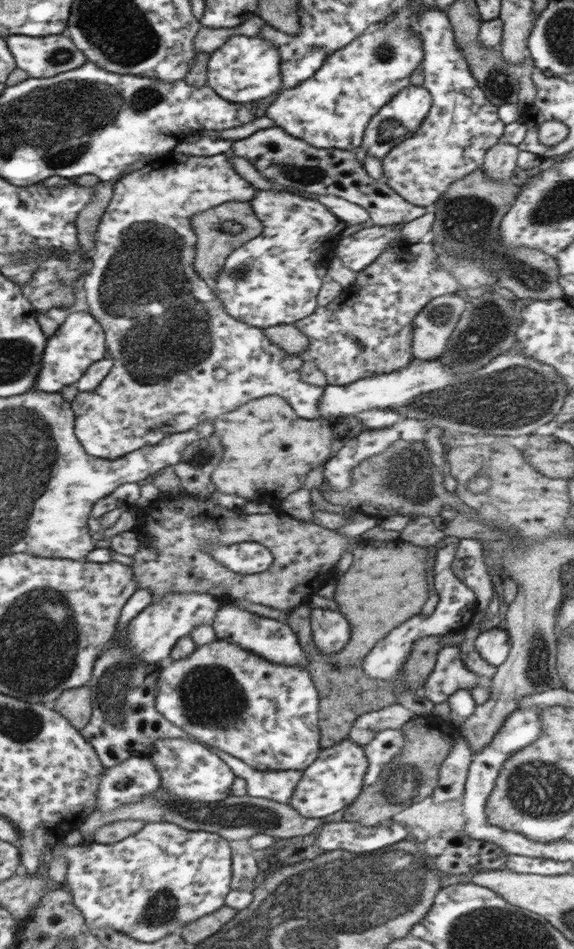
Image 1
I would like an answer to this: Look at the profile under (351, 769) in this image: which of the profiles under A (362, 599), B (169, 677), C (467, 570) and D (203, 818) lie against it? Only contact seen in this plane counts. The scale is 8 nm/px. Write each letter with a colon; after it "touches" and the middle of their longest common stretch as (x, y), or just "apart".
A: touches (334, 743)
B: touches (311, 761)
C: apart
D: touches (300, 814)

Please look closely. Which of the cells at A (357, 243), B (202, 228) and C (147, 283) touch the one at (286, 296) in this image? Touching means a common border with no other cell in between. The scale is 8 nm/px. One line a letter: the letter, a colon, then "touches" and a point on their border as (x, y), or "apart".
A: touches (334, 245)
B: touches (244, 241)
C: touches (227, 313)

